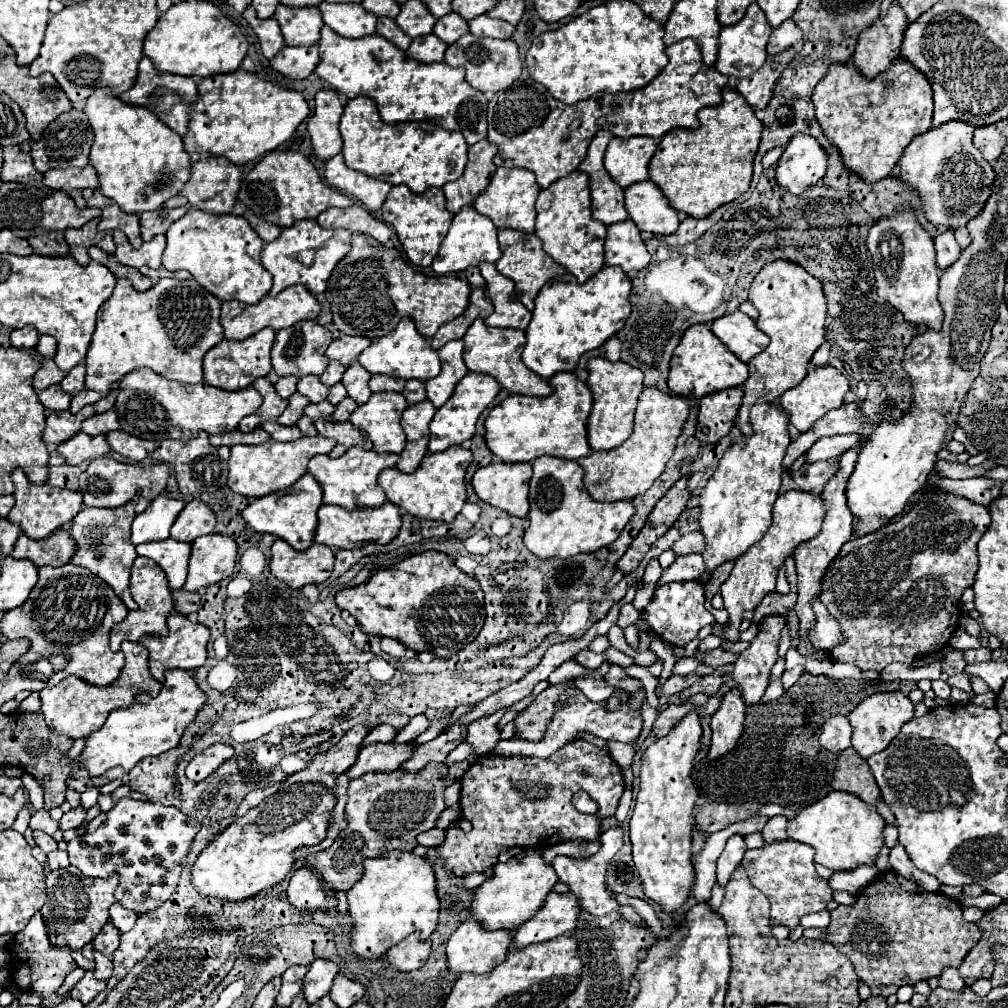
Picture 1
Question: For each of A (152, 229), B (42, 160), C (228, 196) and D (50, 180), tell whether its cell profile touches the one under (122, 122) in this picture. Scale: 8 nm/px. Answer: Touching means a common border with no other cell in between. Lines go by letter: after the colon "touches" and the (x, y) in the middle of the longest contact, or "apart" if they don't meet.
A: touches (151, 209)
B: touches (90, 130)
C: touches (187, 180)
D: touches (96, 172)

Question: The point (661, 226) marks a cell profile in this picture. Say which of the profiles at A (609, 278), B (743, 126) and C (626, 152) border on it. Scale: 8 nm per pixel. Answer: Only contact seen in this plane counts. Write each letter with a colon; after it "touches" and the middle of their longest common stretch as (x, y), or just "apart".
A: apart
B: touches (663, 194)
C: touches (635, 183)

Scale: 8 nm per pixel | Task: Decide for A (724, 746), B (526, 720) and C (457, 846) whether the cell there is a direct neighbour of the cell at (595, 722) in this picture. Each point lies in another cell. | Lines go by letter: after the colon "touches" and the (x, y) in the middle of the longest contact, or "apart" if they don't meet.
A: apart
B: touches (548, 722)
C: touches (534, 756)

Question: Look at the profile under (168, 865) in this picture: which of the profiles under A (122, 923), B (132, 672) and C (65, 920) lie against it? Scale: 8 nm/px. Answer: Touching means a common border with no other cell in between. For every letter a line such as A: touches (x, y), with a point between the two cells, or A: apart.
A: touches (126, 907)
B: apart
C: touches (117, 884)

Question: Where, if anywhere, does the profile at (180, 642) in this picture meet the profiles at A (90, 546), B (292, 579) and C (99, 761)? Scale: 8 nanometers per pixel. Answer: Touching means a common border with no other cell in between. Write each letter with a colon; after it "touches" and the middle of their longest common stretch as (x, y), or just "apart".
A: apart
B: apart
C: touches (175, 668)

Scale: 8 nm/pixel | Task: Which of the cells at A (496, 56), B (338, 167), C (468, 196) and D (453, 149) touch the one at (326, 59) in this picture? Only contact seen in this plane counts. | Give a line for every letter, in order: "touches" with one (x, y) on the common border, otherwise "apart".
A: touches (464, 77)
B: apart
C: touches (477, 141)
D: touches (409, 121)

